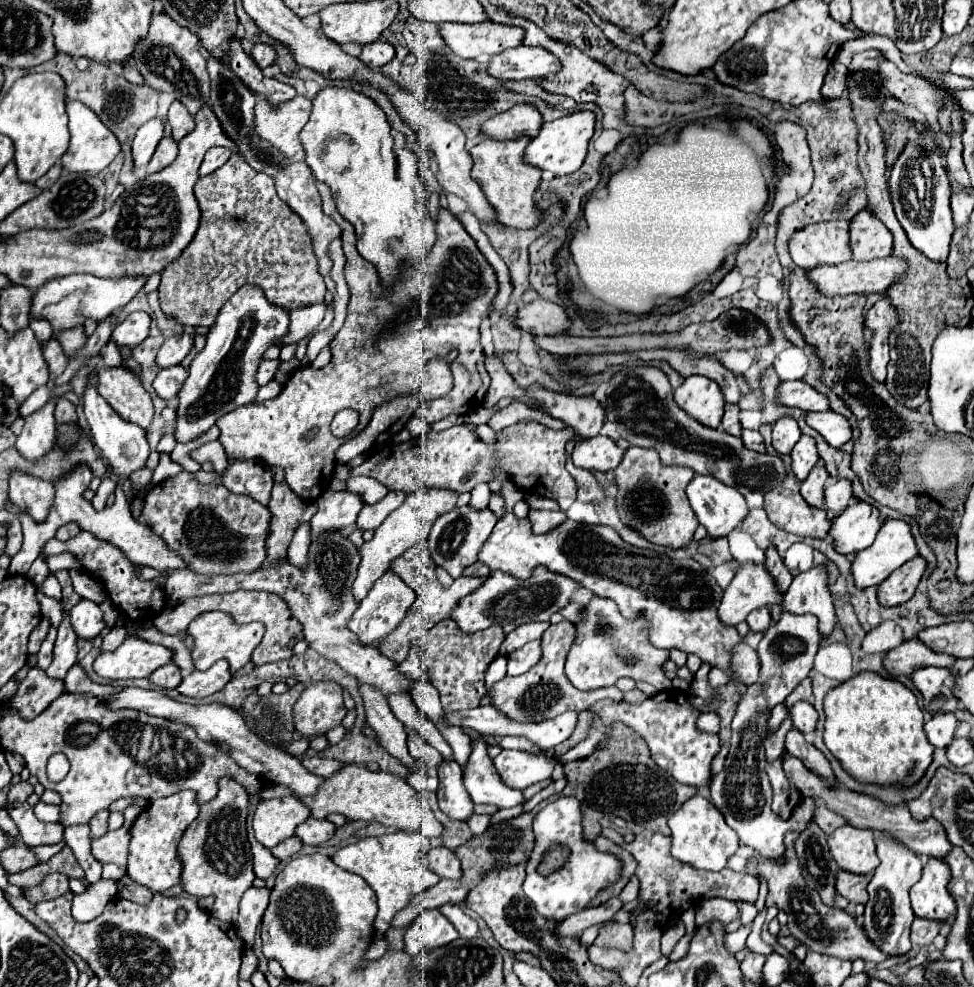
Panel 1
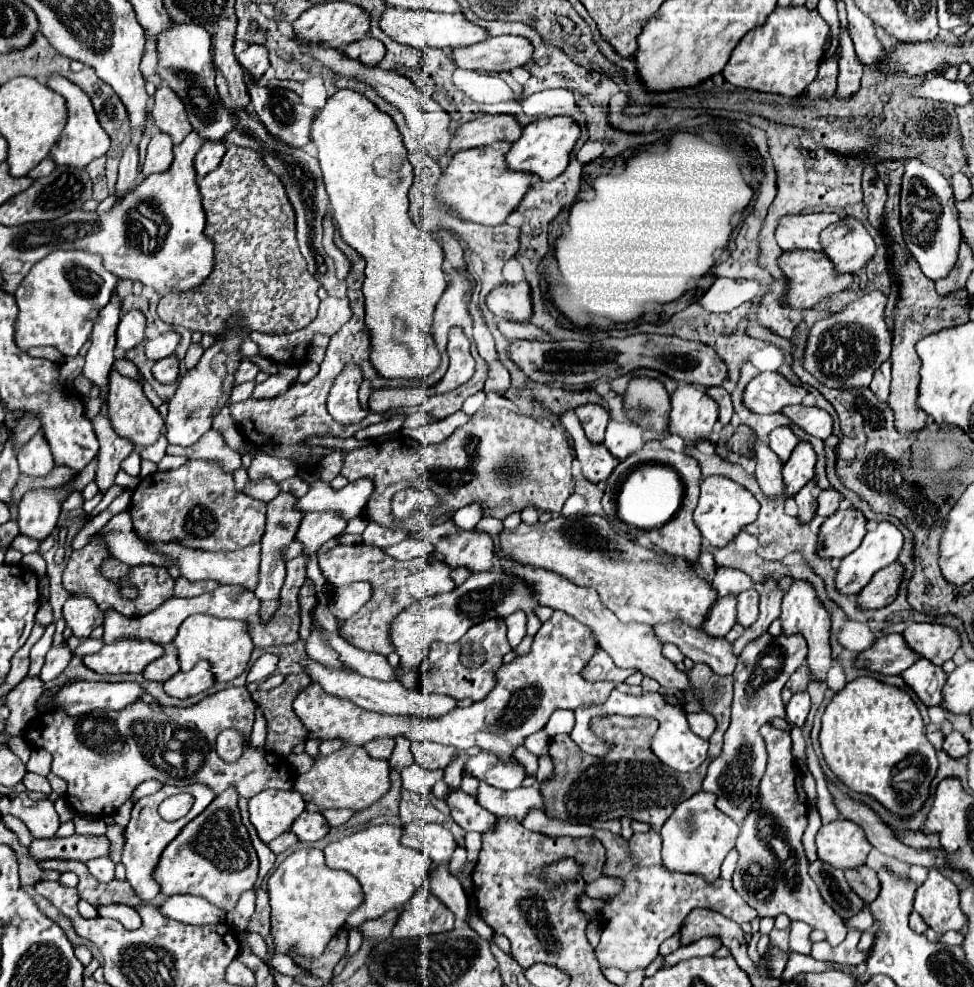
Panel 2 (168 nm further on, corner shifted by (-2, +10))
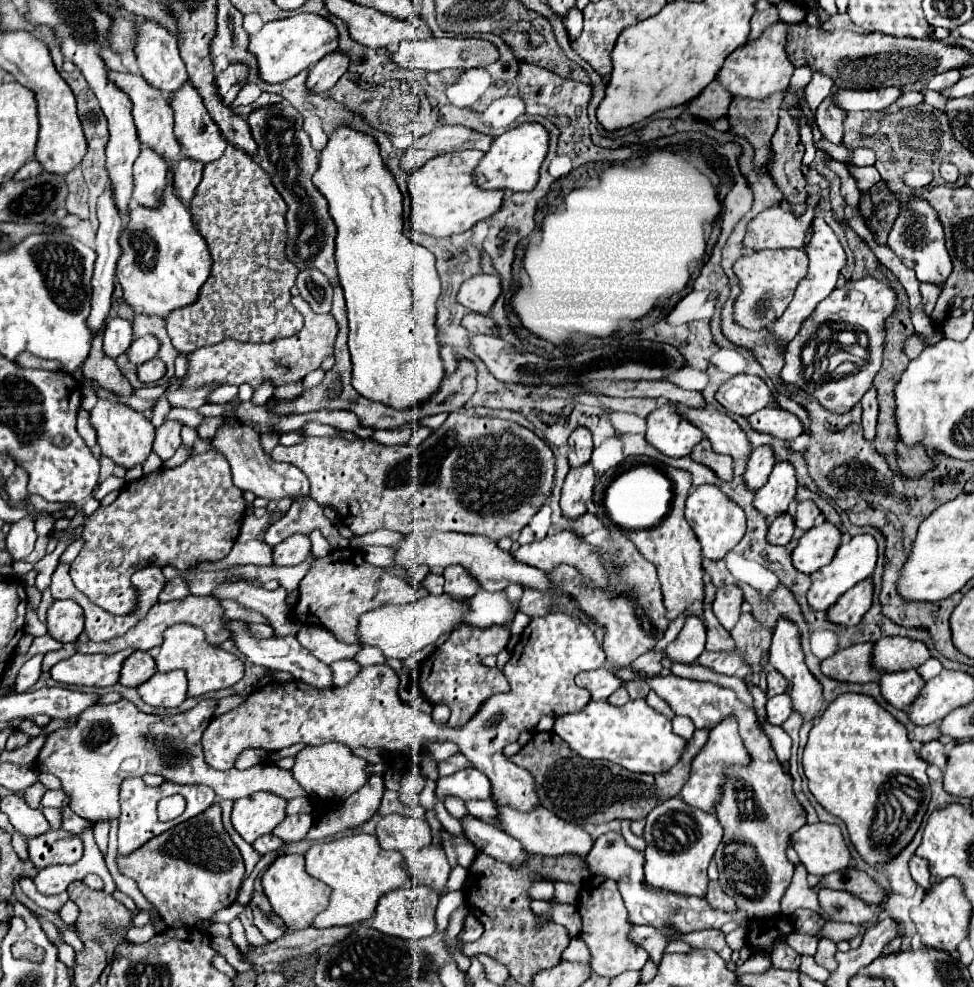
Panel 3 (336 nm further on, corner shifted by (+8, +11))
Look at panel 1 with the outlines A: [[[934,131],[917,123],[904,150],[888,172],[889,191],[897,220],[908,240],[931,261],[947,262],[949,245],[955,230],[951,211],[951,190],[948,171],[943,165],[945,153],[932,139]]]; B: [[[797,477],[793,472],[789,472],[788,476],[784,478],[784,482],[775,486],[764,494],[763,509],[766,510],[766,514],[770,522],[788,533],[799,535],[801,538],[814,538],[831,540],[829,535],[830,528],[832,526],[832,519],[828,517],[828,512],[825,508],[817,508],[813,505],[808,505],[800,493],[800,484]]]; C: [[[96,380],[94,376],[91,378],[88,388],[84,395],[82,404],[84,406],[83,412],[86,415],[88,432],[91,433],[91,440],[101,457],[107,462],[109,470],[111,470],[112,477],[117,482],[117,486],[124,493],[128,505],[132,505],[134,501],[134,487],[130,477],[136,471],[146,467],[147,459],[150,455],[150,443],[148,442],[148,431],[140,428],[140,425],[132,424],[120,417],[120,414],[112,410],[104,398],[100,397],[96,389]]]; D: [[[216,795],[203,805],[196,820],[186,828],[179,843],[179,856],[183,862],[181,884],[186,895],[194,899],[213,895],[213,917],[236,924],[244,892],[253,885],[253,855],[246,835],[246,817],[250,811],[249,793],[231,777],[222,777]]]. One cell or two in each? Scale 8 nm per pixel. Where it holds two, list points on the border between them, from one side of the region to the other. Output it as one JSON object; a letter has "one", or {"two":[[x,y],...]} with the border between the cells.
{"A":"one","B":"one","C":"one","D":"one"}

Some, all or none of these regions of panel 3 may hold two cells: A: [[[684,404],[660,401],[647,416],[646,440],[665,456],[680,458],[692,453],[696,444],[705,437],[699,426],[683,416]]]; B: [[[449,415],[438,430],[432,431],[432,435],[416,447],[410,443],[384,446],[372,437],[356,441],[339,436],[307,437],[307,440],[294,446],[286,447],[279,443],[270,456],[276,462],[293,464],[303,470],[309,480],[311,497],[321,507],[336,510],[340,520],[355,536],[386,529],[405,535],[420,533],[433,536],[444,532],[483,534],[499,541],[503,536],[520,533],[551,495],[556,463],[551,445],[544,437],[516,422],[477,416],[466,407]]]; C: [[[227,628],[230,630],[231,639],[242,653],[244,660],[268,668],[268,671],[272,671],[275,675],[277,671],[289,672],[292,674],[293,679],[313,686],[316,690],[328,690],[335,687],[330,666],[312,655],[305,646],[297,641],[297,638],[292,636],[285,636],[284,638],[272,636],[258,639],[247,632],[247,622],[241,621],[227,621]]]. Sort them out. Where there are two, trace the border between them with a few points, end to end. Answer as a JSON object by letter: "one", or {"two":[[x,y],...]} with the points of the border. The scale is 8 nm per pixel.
{"A":"one","B":"one","C":"one"}

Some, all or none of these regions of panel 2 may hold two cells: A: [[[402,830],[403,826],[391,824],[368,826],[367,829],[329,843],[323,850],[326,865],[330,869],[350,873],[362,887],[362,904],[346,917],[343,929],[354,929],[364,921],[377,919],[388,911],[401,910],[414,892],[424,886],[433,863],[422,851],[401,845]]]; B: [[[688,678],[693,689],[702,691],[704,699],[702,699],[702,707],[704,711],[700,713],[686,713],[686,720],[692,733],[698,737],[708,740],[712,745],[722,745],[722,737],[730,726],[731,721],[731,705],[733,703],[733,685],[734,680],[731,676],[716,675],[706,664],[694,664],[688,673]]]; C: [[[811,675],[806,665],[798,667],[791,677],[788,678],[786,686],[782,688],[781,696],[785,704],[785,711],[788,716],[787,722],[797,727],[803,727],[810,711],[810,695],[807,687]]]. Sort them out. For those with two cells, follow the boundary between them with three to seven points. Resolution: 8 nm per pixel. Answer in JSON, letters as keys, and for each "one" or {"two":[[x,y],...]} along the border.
{"A":"one","B":{"two":[[704,711],[708,711],[715,721],[715,726],[709,739]]},"C":{"two":[[806,691],[799,690],[796,692],[787,701],[787,704]]}}

